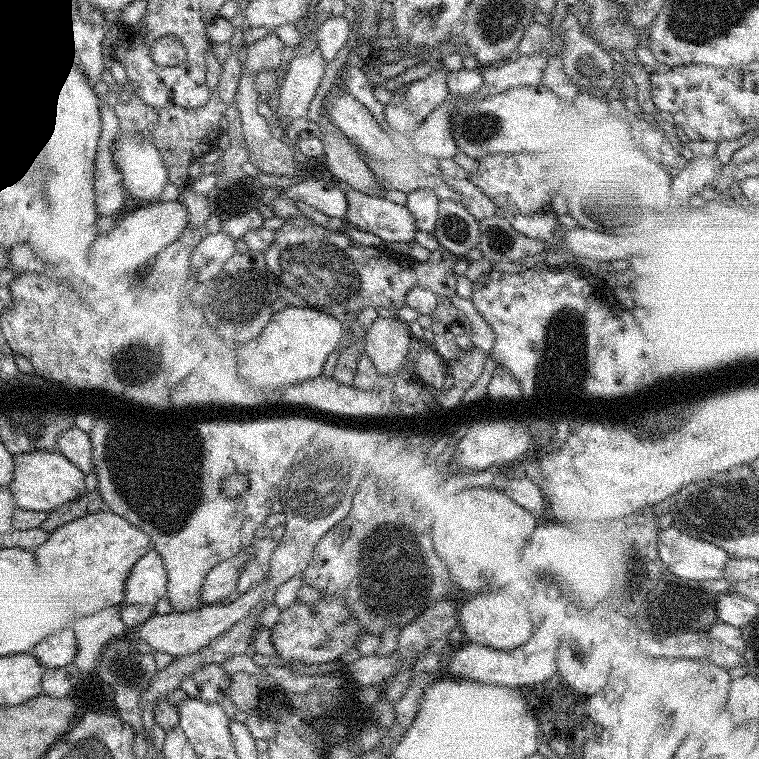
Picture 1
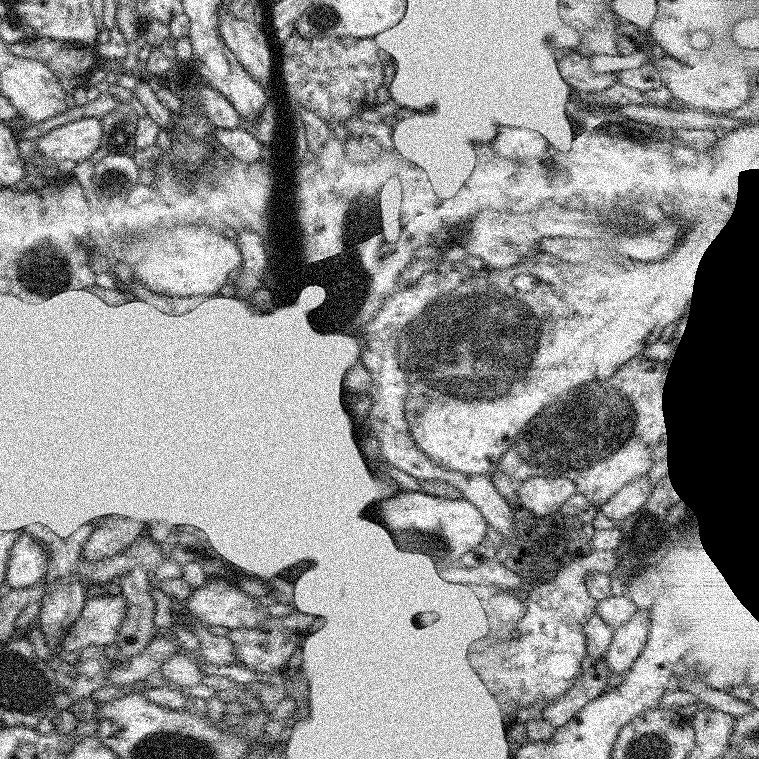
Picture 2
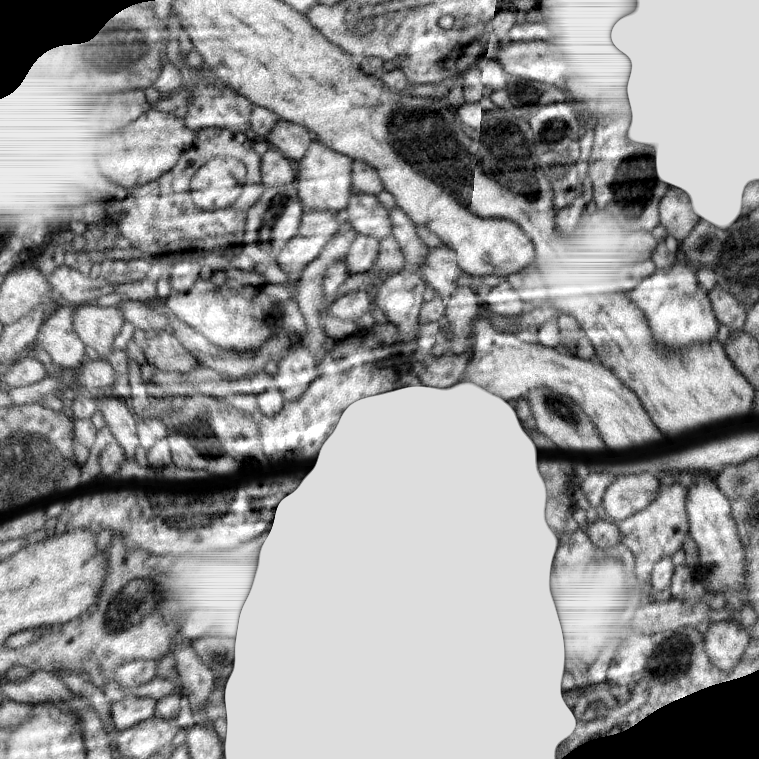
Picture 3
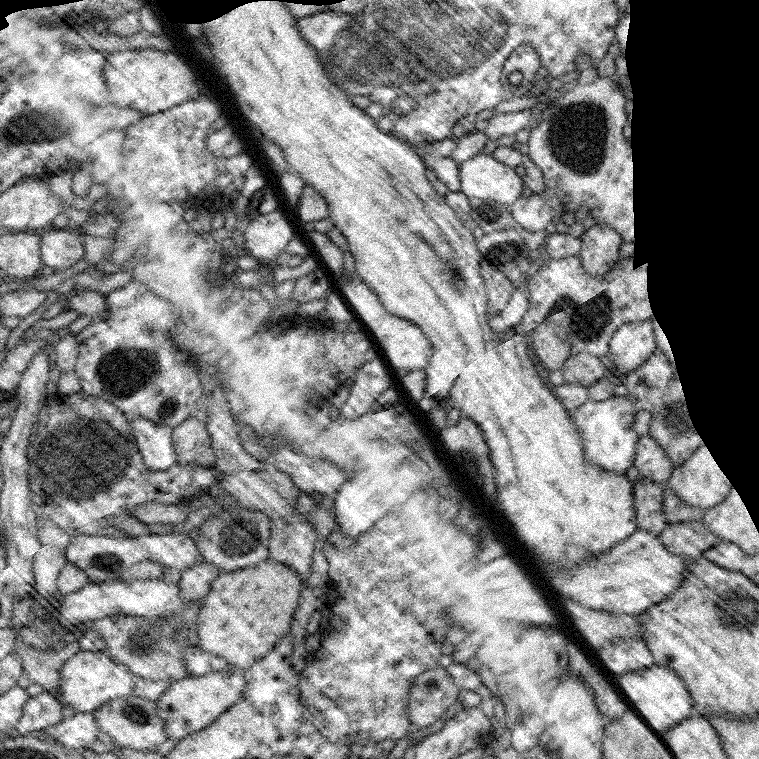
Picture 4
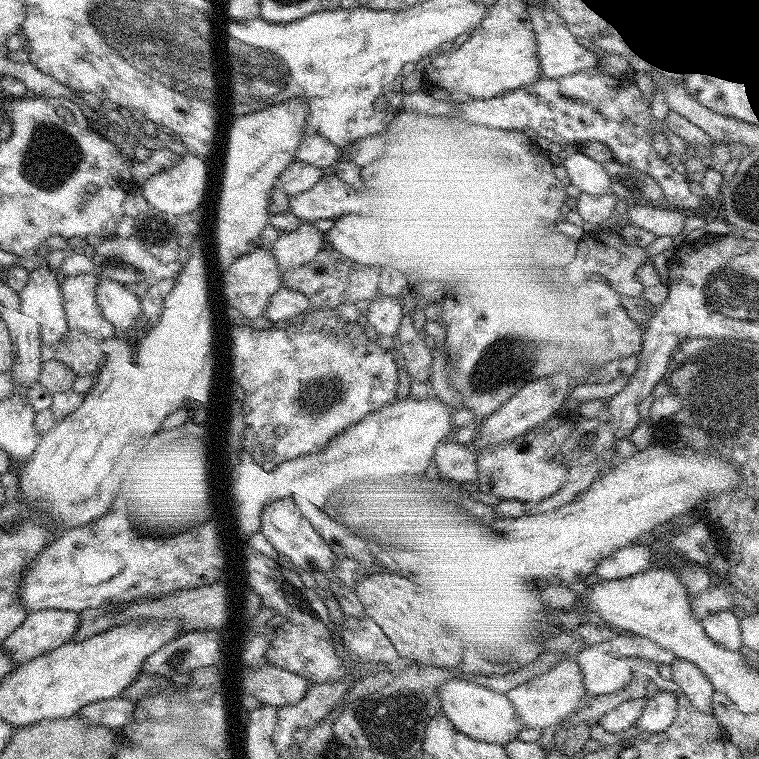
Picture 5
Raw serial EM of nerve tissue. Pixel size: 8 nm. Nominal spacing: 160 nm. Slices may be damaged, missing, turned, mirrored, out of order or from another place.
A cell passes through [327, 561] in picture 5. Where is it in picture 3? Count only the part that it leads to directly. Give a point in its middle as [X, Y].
[504, 367]

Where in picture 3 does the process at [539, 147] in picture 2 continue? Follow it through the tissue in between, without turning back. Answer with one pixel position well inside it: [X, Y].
[62, 342]

